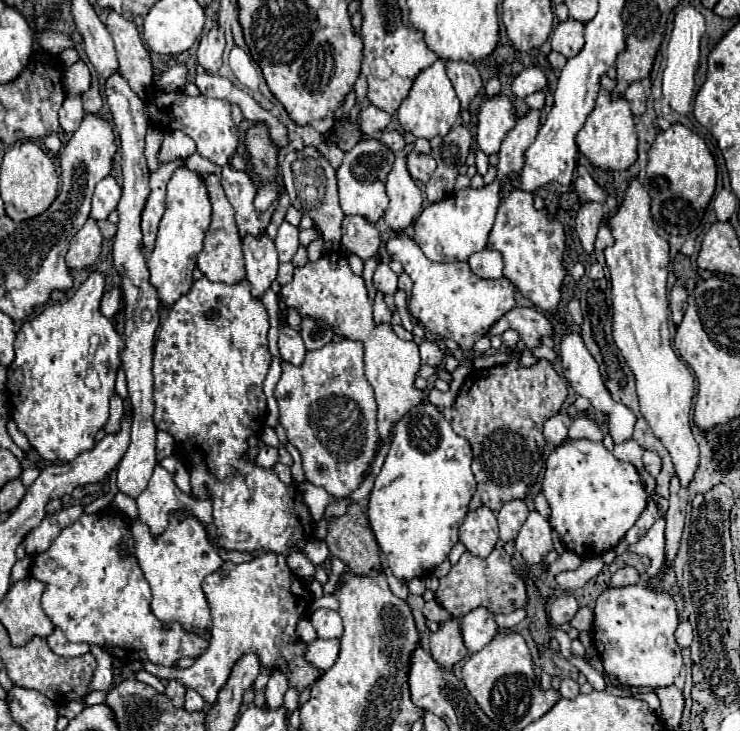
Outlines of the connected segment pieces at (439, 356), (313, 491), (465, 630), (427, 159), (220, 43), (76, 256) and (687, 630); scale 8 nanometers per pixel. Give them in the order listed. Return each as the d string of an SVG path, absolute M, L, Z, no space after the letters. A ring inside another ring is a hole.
M423 340L423 344L419 346L421 348L421 362L423 364L429 364L429 366L433 366L433 368L439 368L441 364L443 364L443 352L441 352L441 348L435 344L435 342L427 342L427 340Z
M301 482L299 488L303 492L303 502L309 506L313 521L319 522L323 518L326 507L332 501L331 496L323 488L319 488L319 486L311 484L311 482Z
M477 608L461 618L461 636L471 654L479 652L485 644L489 644L495 632L497 624L485 608Z
M411 152L407 156L407 168L409 168L413 180L419 180L425 184L431 178L431 174L435 172L435 160L431 156L421 156L421 154Z
M211 28L207 34L199 40L197 50L197 62L209 72L215 74L221 68L223 62L223 50L225 50L225 34L219 28Z
M93 218L85 222L85 226L73 236L69 252L67 252L67 264L71 270L87 268L99 262L101 256L101 230Z
M681 622L677 632L675 632L675 638L677 638L677 644L681 648L689 648L691 646L691 640L693 640L693 628L689 622Z

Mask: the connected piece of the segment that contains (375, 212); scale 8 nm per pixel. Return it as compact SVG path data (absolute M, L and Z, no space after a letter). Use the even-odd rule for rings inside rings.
M365 138L363 142L359 142L359 146L355 146L355 150L345 154L343 164L337 170L339 202L343 208L343 214L363 216L371 224L375 224L385 214L389 204L389 198L385 194L385 178L387 178L387 170L391 170L393 160L395 160L395 154L379 140L371 140L371 138Z

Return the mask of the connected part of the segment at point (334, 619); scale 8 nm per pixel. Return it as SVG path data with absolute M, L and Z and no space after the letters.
M319 608L311 614L311 624L317 630L319 638L339 638L343 634L341 616L335 610Z

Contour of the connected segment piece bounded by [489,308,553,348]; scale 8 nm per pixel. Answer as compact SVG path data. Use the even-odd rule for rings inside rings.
M515 308L507 312L491 327L489 333L491 336L501 335L508 329L517 330L527 348L539 346L539 338L553 332L549 318L535 308Z

